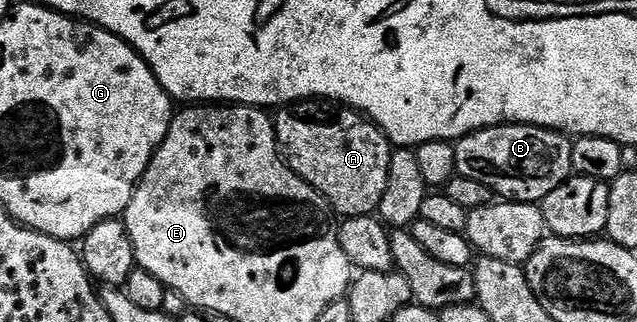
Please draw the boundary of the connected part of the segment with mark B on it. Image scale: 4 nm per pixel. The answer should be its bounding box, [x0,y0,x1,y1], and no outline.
[454,124,574,204]

